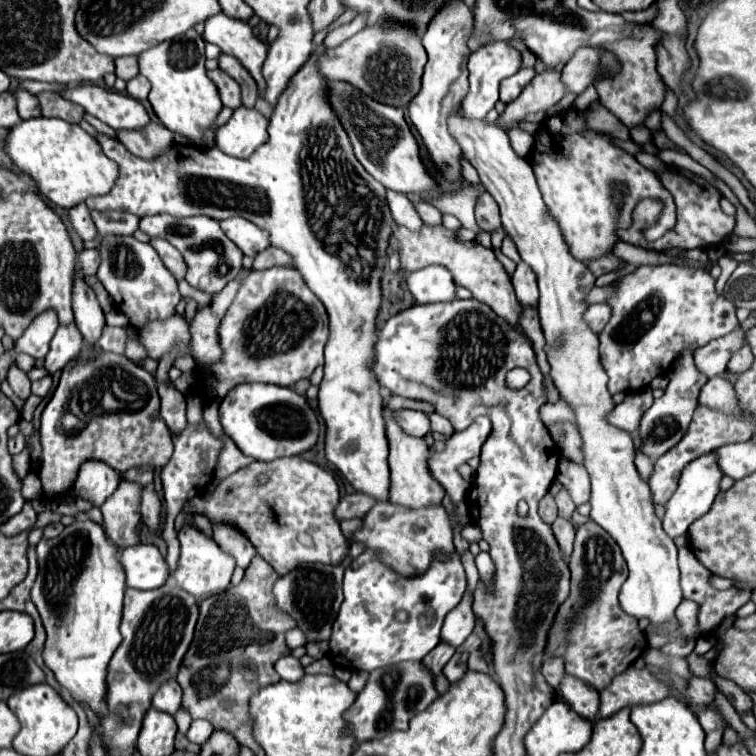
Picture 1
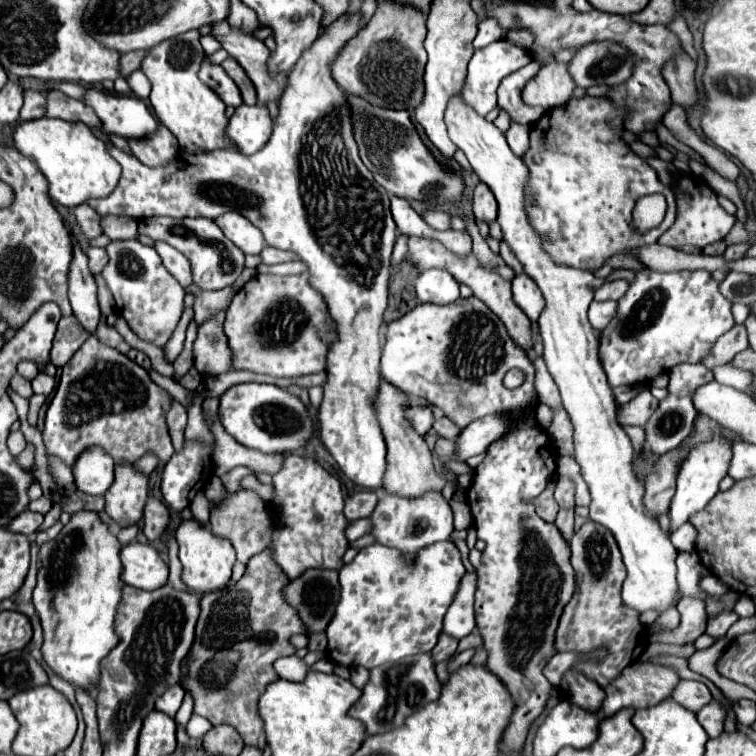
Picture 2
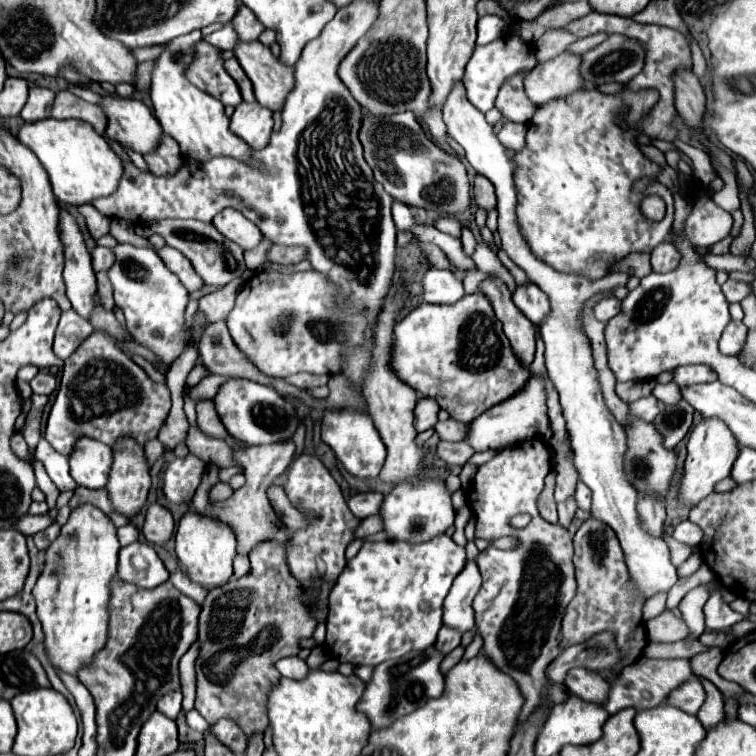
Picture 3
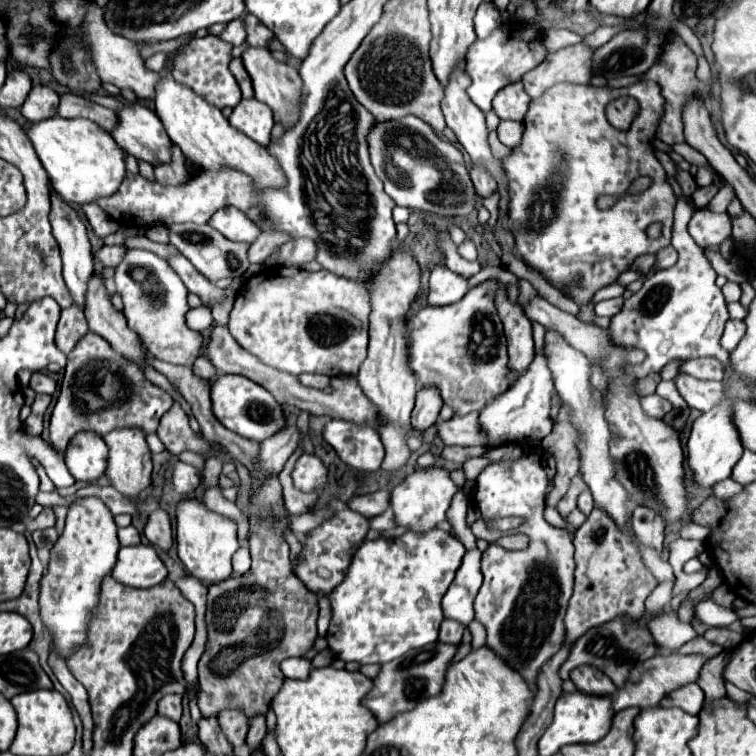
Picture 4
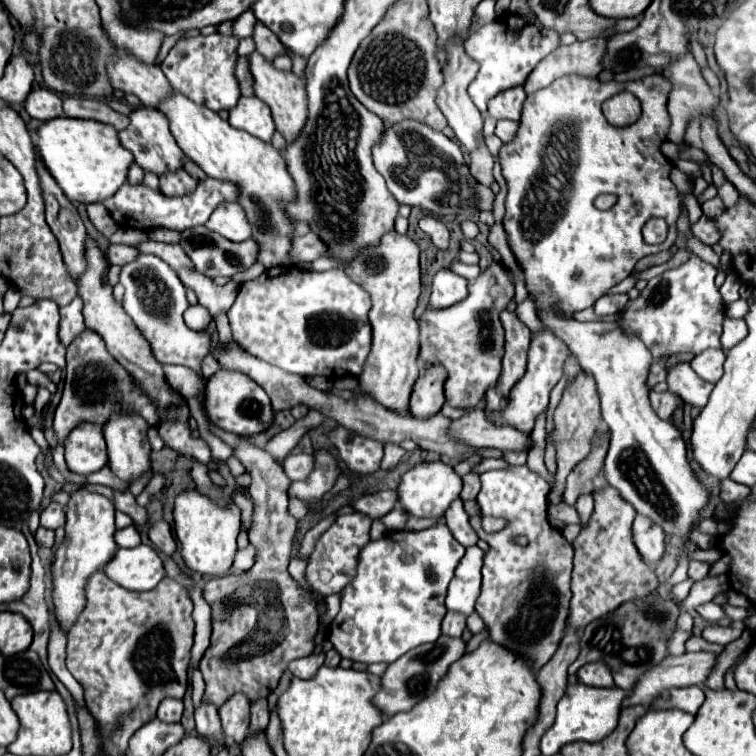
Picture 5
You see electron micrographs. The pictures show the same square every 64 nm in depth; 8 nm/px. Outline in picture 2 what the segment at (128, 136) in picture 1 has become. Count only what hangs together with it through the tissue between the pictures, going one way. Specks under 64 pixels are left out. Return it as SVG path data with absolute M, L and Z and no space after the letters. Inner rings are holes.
M162 124L150 136L128 140L128 144L132 154L146 166L166 164L180 150L176 136Z

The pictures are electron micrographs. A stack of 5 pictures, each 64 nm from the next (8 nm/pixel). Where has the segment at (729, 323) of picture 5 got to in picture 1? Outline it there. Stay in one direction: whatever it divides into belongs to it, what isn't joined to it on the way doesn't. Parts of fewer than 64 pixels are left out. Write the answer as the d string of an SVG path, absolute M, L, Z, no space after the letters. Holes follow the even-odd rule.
M736 328L734 332L722 336L722 338L716 338L712 342L708 342L706 346L698 348L694 352L694 364L696 368L706 374L708 378L712 376L718 376L720 372L724 374L726 370L726 364L732 356L732 352L736 352L744 342L744 334L740 328Z

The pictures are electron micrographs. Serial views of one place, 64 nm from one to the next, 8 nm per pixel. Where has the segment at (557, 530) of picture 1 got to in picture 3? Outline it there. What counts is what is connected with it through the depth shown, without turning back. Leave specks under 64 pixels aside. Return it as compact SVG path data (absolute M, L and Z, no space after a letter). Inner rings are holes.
M574 498L572 500L566 500L564 504L558 504L558 524L568 528L572 518L574 518L574 512L576 512L576 502Z

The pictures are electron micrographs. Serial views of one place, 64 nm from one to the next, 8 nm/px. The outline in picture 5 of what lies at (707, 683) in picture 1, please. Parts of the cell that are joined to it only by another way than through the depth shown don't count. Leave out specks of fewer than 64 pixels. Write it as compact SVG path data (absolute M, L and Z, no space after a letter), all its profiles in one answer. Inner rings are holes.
M686 686L686 688L672 688L670 698L668 690L662 692L662 696L652 702L654 708L678 708L688 714L696 714L704 702L704 690L700 686Z

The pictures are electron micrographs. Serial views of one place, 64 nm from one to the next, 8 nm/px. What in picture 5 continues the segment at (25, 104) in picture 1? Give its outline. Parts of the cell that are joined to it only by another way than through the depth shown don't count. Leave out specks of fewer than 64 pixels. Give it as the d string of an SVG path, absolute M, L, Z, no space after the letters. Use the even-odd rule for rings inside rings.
M48 88L32 90L26 98L26 112L30 114L30 118L36 118L36 120L46 122L46 120L58 118L60 108L62 108L60 96Z

